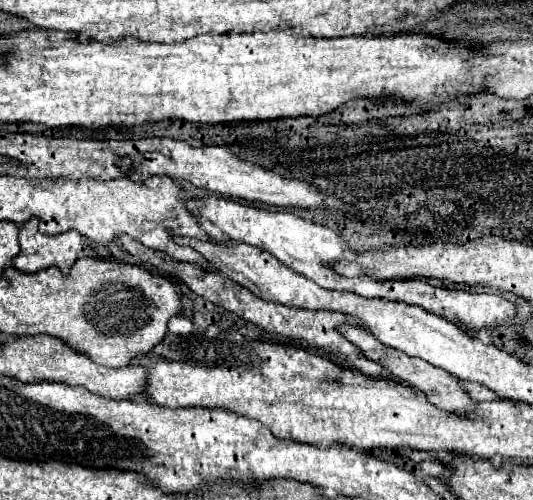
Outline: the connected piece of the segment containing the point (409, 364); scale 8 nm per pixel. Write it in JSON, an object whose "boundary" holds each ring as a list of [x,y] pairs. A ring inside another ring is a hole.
{"boundary":[[[342,324],[342,326],[338,326],[336,330],[338,330],[340,334],[344,334],[344,338],[350,340],[366,358],[378,362],[378,364],[384,366],[392,376],[396,376],[396,378],[404,380],[406,384],[410,384],[412,388],[416,388],[420,394],[426,396],[428,402],[432,402],[432,404],[438,406],[440,410],[466,414],[466,412],[468,412],[468,406],[474,404],[474,402],[470,400],[468,392],[460,386],[460,382],[458,382],[452,374],[448,374],[448,372],[444,372],[444,370],[440,370],[440,368],[436,368],[436,366],[432,366],[432,364],[428,364],[428,362],[424,362],[424,360],[420,360],[420,358],[412,358],[412,356],[408,356],[408,354],[404,354],[404,352],[400,352],[400,350],[394,350],[394,348],[384,346],[384,344],[378,342],[370,332],[366,332],[364,328],[360,328],[360,326],[356,326],[356,324]]]}

